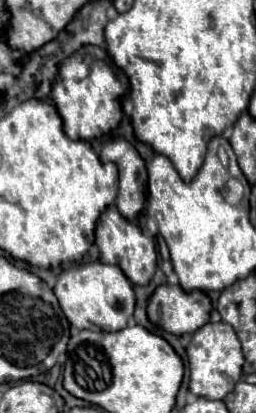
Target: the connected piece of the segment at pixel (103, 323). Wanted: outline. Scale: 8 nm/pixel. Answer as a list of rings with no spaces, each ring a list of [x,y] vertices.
[[[83,263],[63,271],[53,287],[63,313],[77,329],[91,329],[93,325],[103,331],[125,329],[135,311],[135,291],[131,281],[117,269],[117,265]]]

